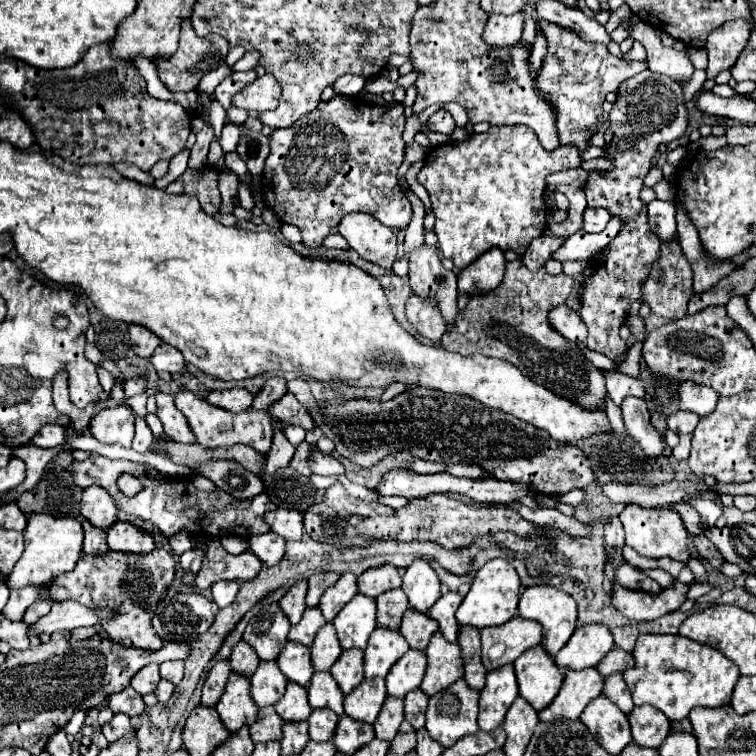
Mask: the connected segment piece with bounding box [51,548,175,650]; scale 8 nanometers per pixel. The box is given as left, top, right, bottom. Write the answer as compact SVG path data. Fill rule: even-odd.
M155 548L145 556L127 556L123 552L109 550L105 556L81 556L75 570L55 578L51 582L53 600L75 600L89 608L115 608L119 616L105 620L101 628L107 636L123 646L135 646L143 650L159 650L163 640L151 626L151 618L165 590L175 578L175 558L163 548Z

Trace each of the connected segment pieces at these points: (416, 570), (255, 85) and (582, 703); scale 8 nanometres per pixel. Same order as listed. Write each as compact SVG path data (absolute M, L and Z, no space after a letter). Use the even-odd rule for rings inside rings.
M415 560L403 572L403 586L401 588L407 594L411 608L415 608L423 614L427 614L429 608L441 596L439 578L427 560Z
M265 74L261 78L255 78L255 82L247 84L247 88L243 88L241 92L237 92L231 104L255 112L275 110L275 106L279 104L279 94L281 94L279 82L269 74Z
M595 668L565 672L563 686L557 698L539 712L541 722L551 720L577 720L585 706L595 700L603 690L603 678Z

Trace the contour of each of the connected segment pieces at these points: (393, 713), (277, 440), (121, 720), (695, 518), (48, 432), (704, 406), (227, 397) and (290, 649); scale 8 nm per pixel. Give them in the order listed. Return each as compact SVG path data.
M387 698L377 720L375 720L375 738L391 742L403 722L403 698Z
M275 420L275 438L273 438L273 446L271 452L265 458L265 472L275 472L281 466L289 466L293 454L295 454L295 446L285 438L285 434L281 432L281 422Z
M115 714L113 720L101 728L101 732L107 738L107 742L115 742L131 732L131 720L125 714Z
M679 502L679 504L671 504L669 508L675 510L681 516L681 520L683 520L689 534L701 534L703 532L701 518L699 518L699 514L697 514L697 510L693 506L689 506L687 502Z
M47 424L33 436L31 444L39 446L39 448L55 448L55 446L59 446L59 444L63 444L67 440L65 432L67 432L67 428L63 428L63 426Z
M681 382L679 398L681 398L681 410L689 410L699 416L707 416L715 410L719 392L707 386L699 386L695 382Z
M231 388L231 390L223 390L223 392L209 392L205 400L209 404L225 408L229 412L243 412L243 410L251 408L253 394L243 388Z
M287 642L283 652L279 652L279 656L277 656L277 664L279 664L281 672L285 674L285 678L299 686L307 686L313 676L309 648L303 644Z

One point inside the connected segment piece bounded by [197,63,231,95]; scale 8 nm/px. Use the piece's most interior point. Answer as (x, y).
(209, 81)

